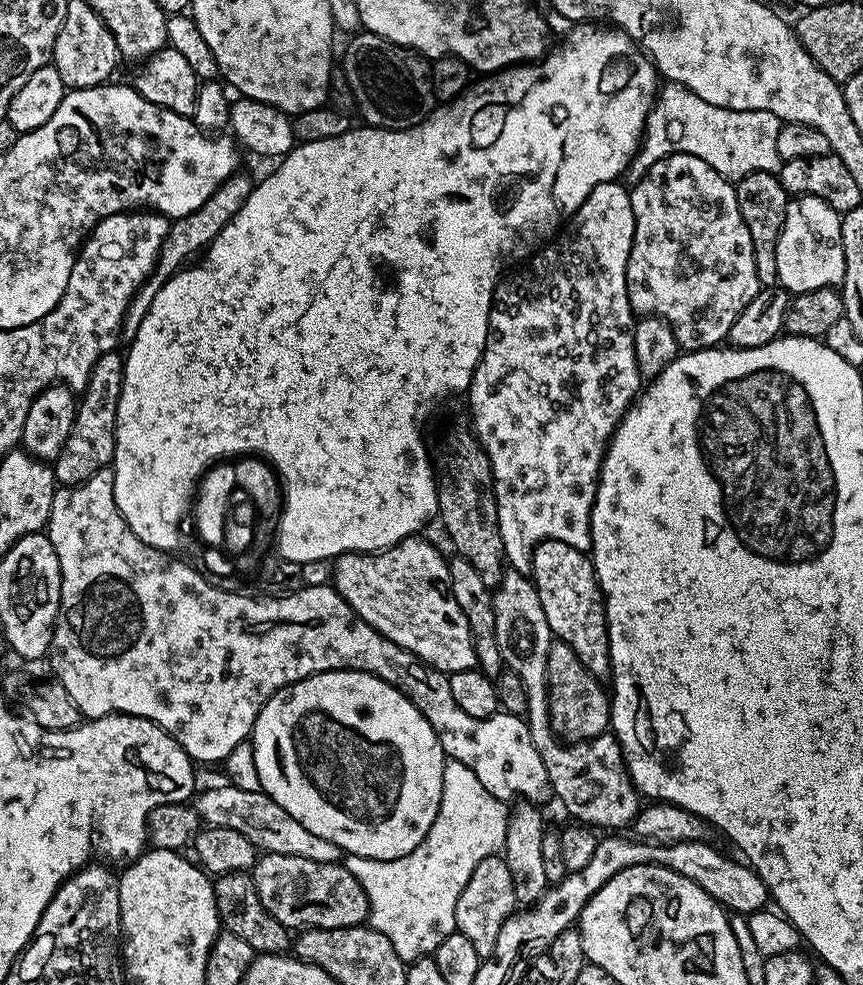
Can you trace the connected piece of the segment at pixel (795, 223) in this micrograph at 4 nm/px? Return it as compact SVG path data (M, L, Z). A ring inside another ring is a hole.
M798 196L789 199L786 218L778 238L778 284L789 293L836 288L844 283L844 247L841 213L834 211L822 198Z

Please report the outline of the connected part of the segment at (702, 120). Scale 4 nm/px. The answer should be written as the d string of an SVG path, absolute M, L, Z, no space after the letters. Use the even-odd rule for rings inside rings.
M665 83L652 103L644 139L628 166L627 179L639 180L654 162L676 152L702 158L706 166L714 166L718 174L733 182L755 172L779 173L782 161L778 154L778 130L781 123L777 116L762 110L726 110L722 106L710 106L710 102L702 102L702 98L686 90L686 86Z

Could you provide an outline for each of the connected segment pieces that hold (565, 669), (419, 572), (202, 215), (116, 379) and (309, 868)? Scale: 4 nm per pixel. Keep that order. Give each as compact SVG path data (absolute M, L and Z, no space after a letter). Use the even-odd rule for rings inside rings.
M553 639L546 658L548 675L548 717L552 720L552 731L561 741L593 740L609 731L610 696L599 679L578 662L578 654L566 646L566 642Z
M419 535L407 536L402 542L384 548L381 552L347 552L336 557L330 577L336 592L346 598L346 602L374 630L378 630L390 642L413 652L423 664L437 668L439 672L451 674L477 667L474 642L466 614L454 602L454 594L448 581L448 560L428 540L420 540Z
M242 172L233 173L229 180L222 182L222 186L218 186L218 190L214 190L214 194L210 194L210 198L206 198L206 202L202 202L202 206L198 206L198 210L194 210L194 214L186 214L169 223L168 233L162 242L155 269L128 303L128 309L120 327L121 341L130 342L136 337L138 326L142 326L142 318L146 318L146 310L150 310L150 302L154 302L154 294L158 294L158 290L162 290L165 282L189 263L188 256L194 255L195 252L203 253L212 240L218 238L218 234L222 234L226 222L230 222L230 218L238 214L238 210L245 204L253 187L254 180L251 180L248 175Z
M113 350L102 354L94 362L94 370L86 382L84 391L79 393L76 405L76 421L62 454L54 461L56 483L71 486L86 482L98 470L109 467L116 449L116 419L118 418L118 398L122 396L122 378L124 377L124 356Z
M264 852L252 865L250 875L262 906L290 930L353 928L368 919L366 892L343 863L310 862L310 858Z

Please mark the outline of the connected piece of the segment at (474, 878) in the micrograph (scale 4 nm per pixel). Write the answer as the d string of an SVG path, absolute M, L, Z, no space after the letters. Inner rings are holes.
M503 855L482 858L482 862L474 866L474 874L470 874L470 882L466 882L466 890L462 890L458 898L456 932L466 936L481 958L489 956L494 950L494 942L498 942L498 930L502 930L517 908L514 881L510 879L510 866L506 866Z

